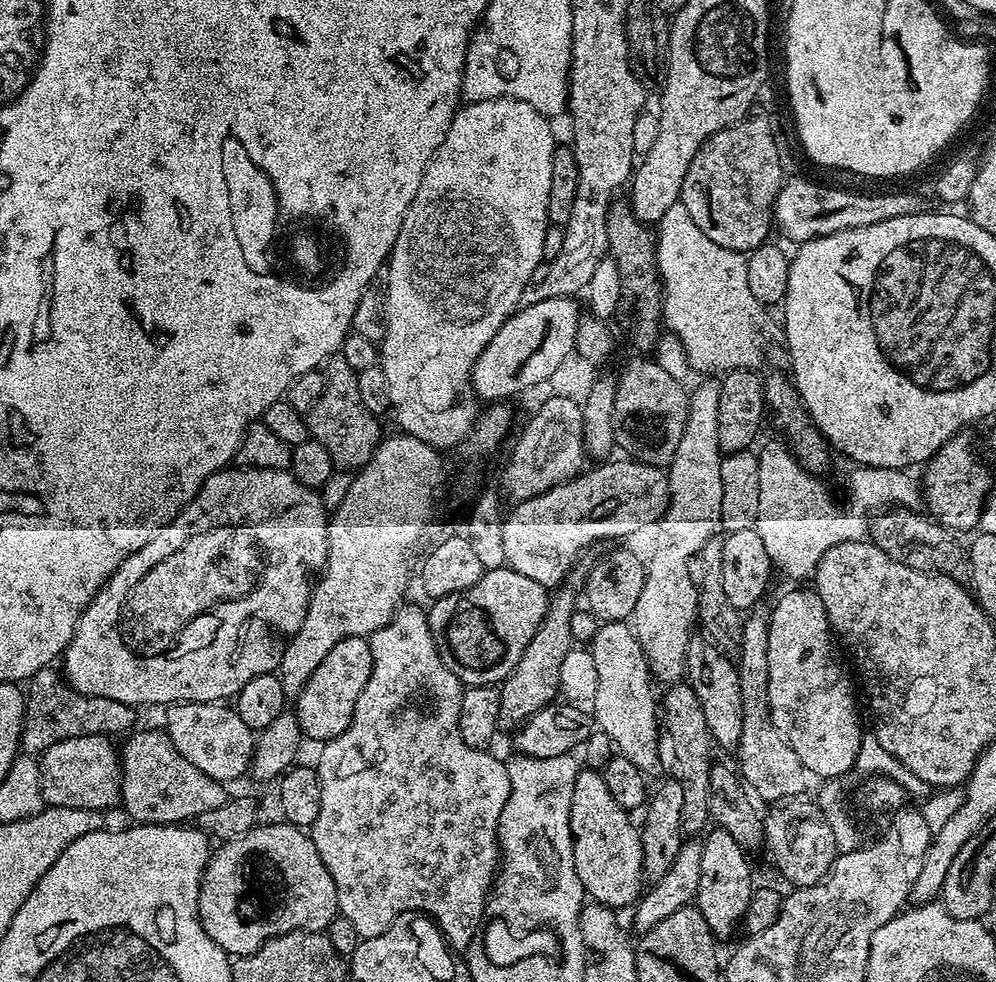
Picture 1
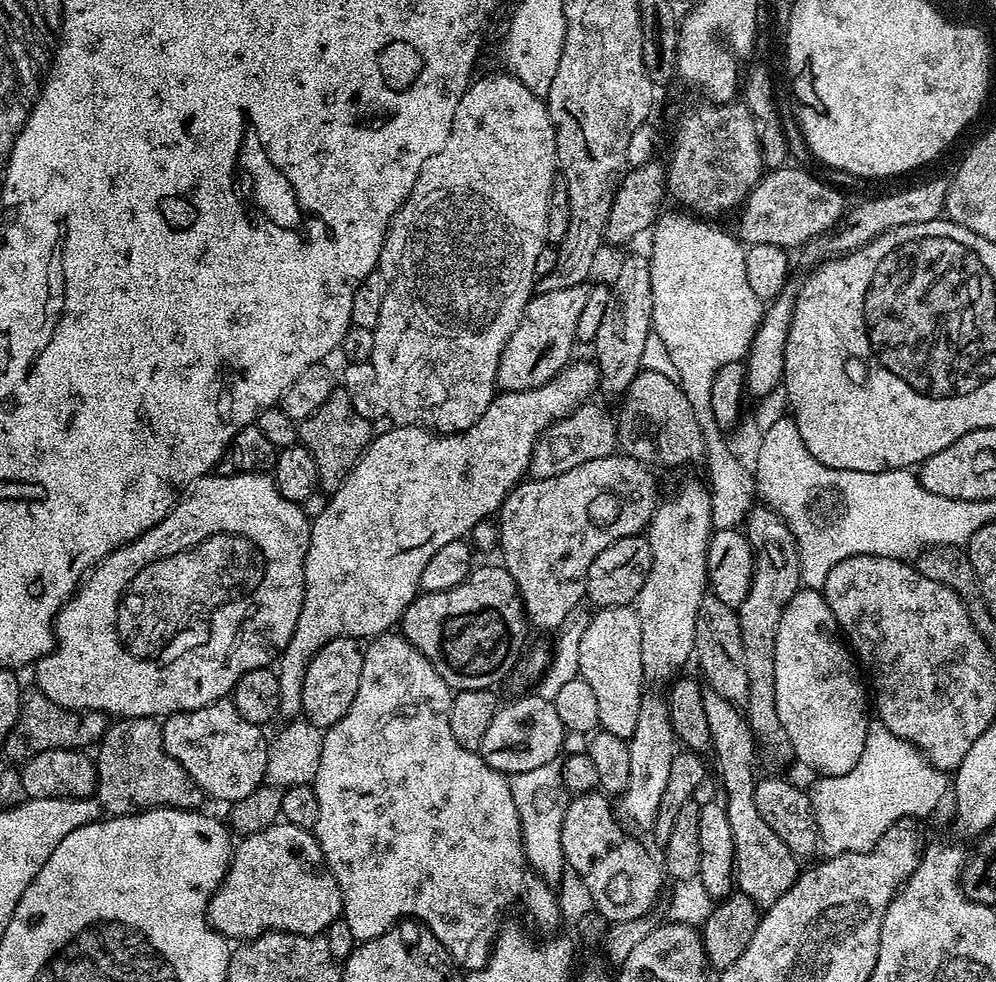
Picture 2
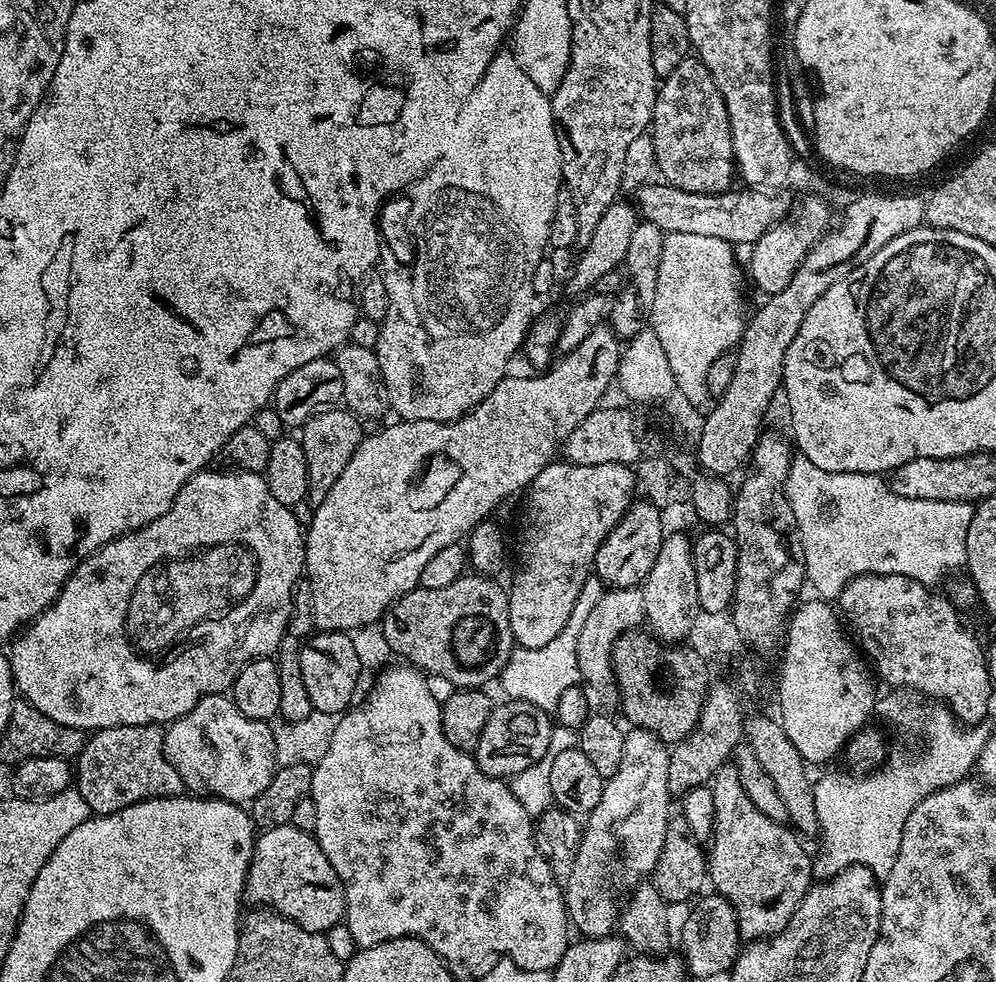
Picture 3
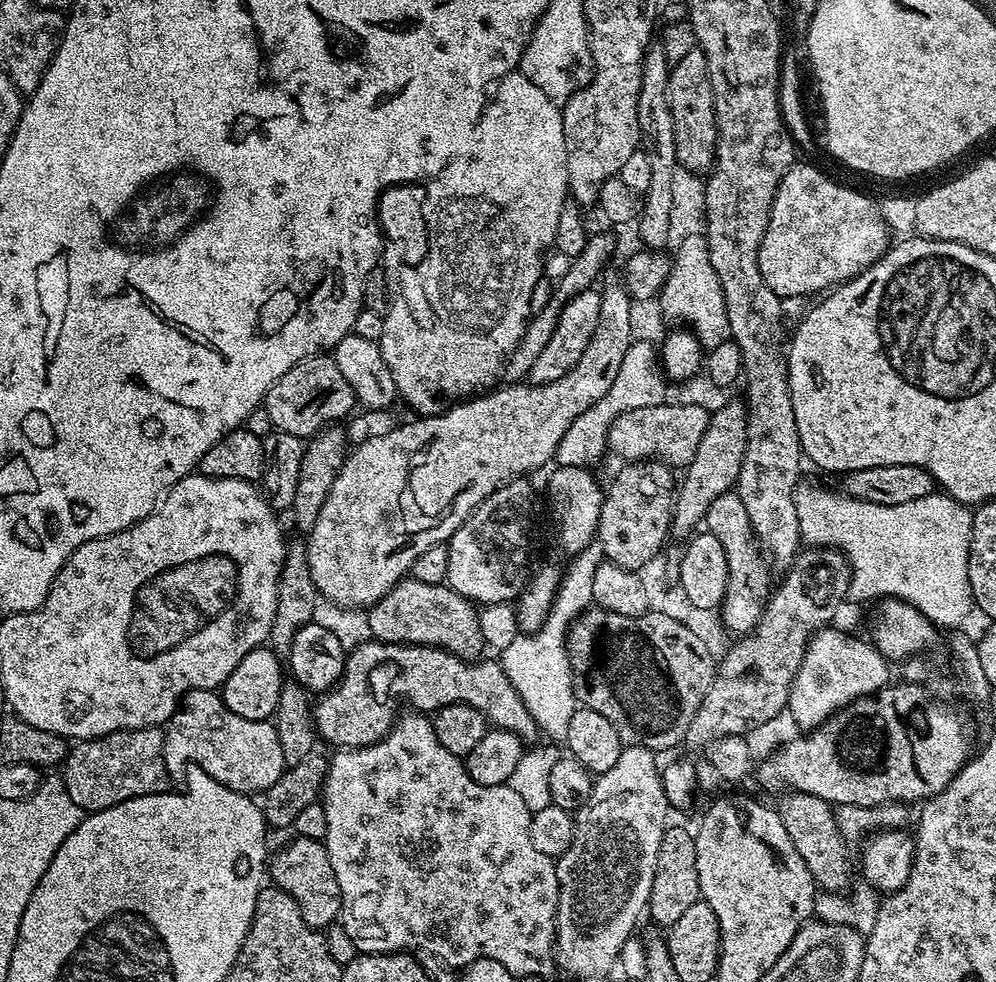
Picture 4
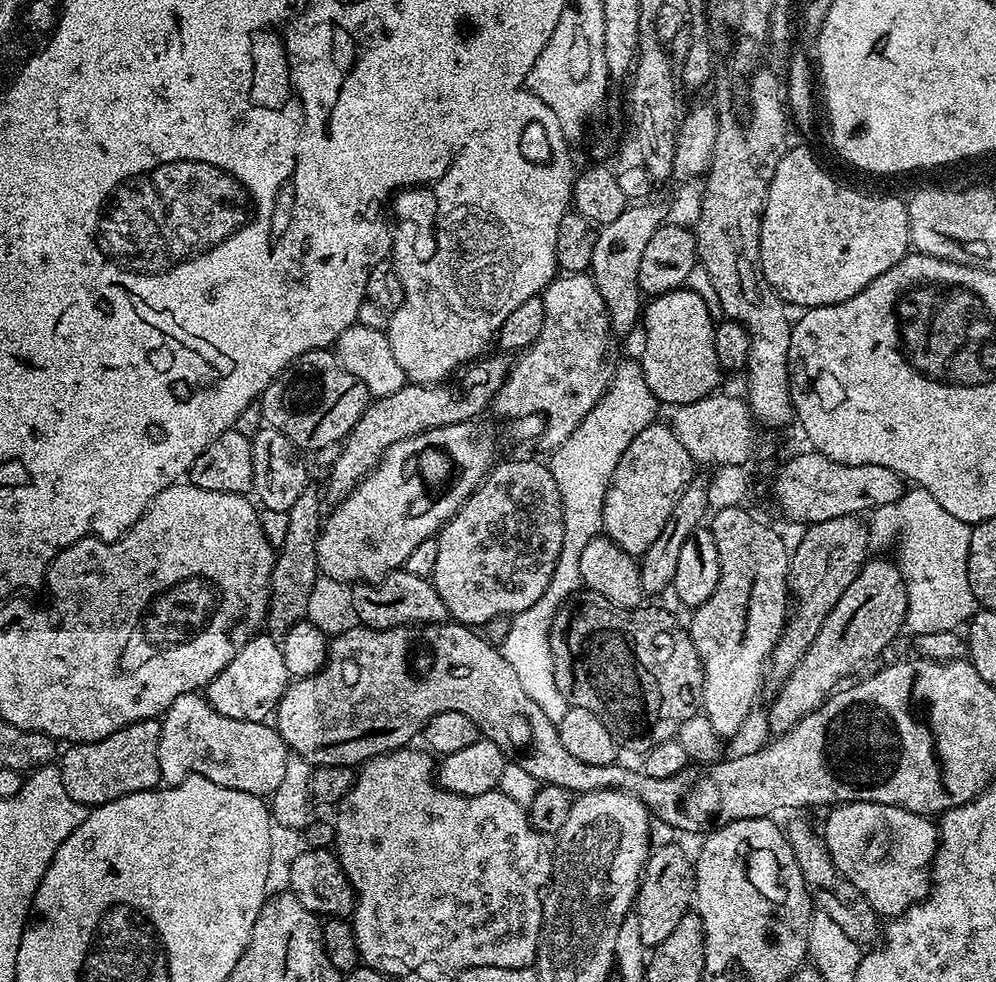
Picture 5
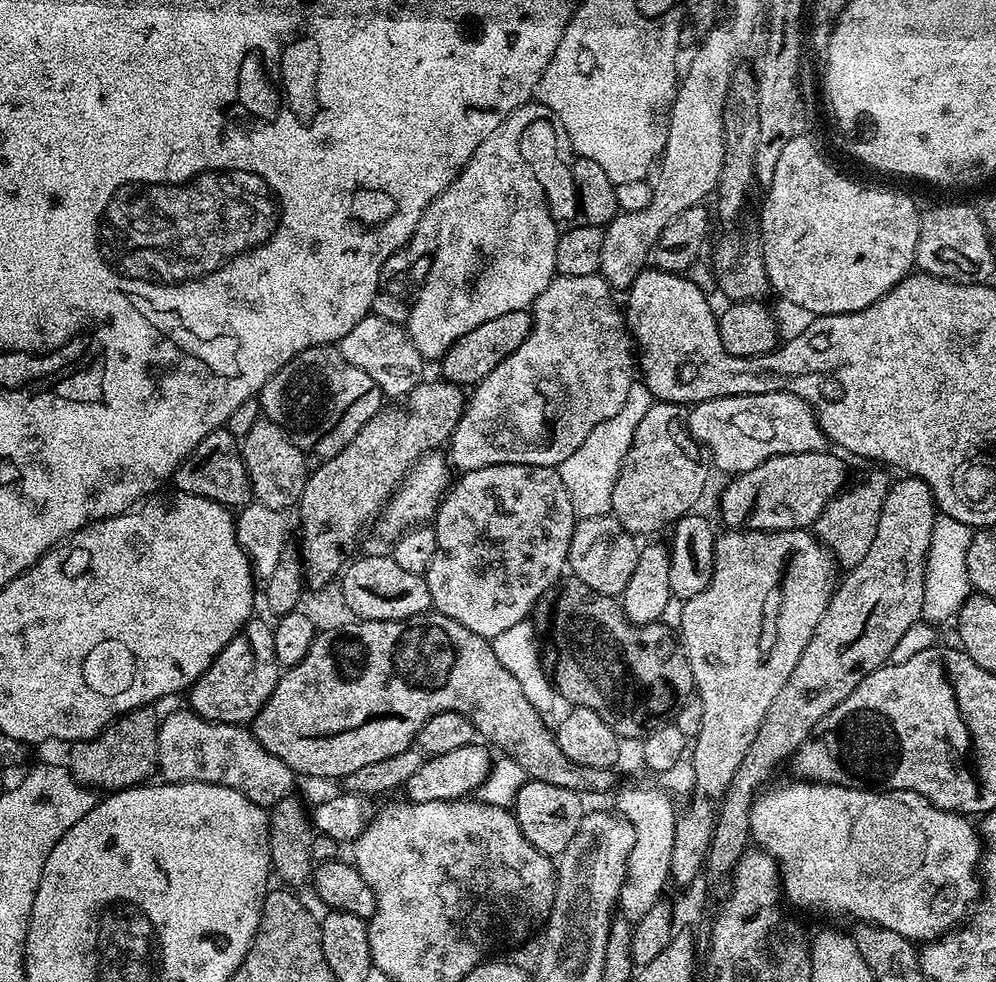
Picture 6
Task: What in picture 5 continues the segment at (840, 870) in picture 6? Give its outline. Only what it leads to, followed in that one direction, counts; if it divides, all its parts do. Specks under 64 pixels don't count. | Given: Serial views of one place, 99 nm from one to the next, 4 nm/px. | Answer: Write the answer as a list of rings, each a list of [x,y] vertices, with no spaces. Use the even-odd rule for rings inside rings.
[[[837,804],[822,827],[828,852],[836,862],[836,868],[858,886],[870,906],[884,918],[901,916],[910,906],[922,900],[926,894],[926,877],[932,865],[932,857],[940,847],[940,829],[931,819],[917,812],[906,812],[898,806],[885,804]]]

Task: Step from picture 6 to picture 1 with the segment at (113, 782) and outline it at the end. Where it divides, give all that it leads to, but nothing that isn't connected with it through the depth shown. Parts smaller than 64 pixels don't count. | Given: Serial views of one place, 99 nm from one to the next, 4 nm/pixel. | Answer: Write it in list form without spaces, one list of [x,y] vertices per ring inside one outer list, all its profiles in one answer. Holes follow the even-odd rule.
[[[148,728],[145,732],[139,732],[139,730],[133,731],[131,735],[127,737],[128,740],[119,749],[120,754],[120,804],[124,812],[129,816],[129,821],[138,824],[184,824],[185,822],[195,821],[198,814],[207,814],[209,810],[218,810],[218,806],[222,806],[230,798],[229,793],[224,793],[225,785],[219,780],[210,778],[210,774],[202,774],[202,770],[198,770],[198,766],[194,766],[194,762],[186,762],[186,758],[182,758],[182,754],[178,754],[178,750],[174,746],[174,742],[168,737],[167,731],[160,730],[155,732],[154,729]]]

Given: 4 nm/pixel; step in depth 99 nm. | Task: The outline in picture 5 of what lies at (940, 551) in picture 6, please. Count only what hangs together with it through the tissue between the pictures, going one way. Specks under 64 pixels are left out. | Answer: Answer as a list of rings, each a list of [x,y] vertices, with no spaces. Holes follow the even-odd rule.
[[[919,486],[909,487],[904,497],[898,502],[872,509],[866,523],[868,539],[875,547],[877,544],[880,548],[888,548],[892,540],[900,540],[898,567],[908,595],[907,631],[912,631],[911,635],[917,637],[963,629],[978,611],[974,590],[970,590],[970,578],[968,577],[968,551],[972,537],[970,525],[954,518],[954,514],[949,514],[938,502],[938,498],[934,498],[934,494],[930,494]]]

